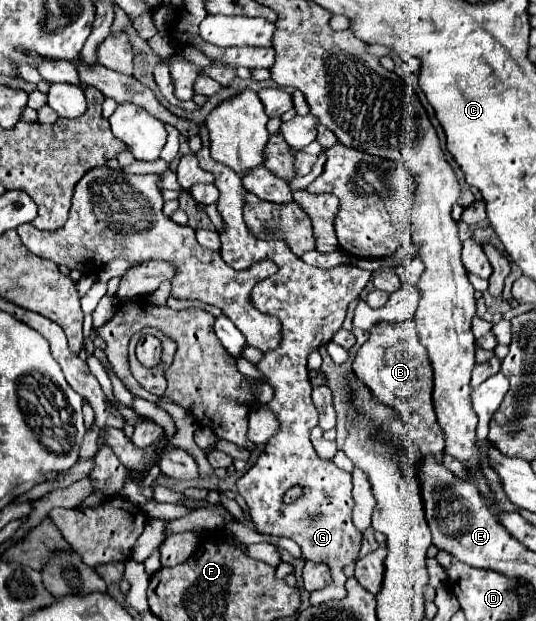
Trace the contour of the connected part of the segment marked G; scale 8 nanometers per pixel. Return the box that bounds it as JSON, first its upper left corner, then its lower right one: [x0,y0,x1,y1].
[196,123,372,605]

